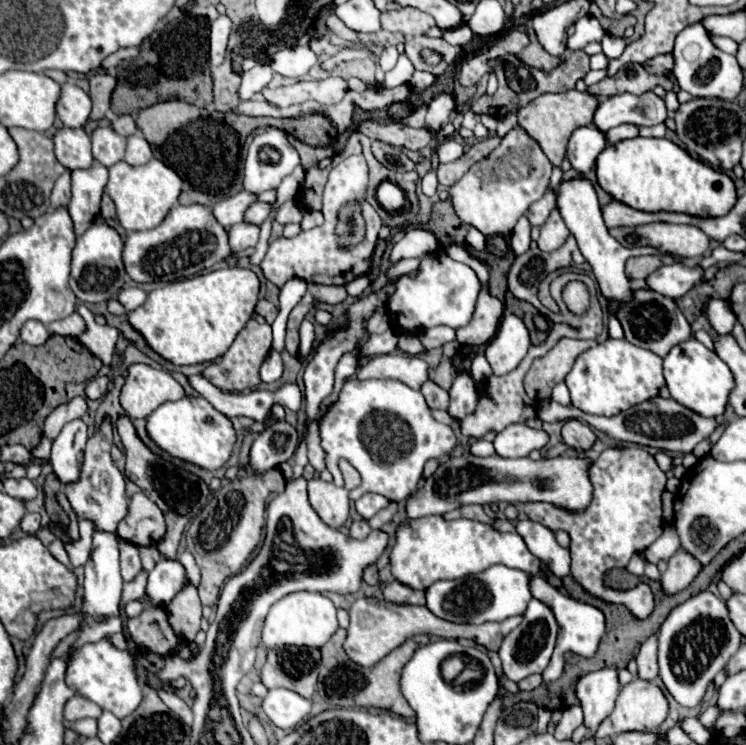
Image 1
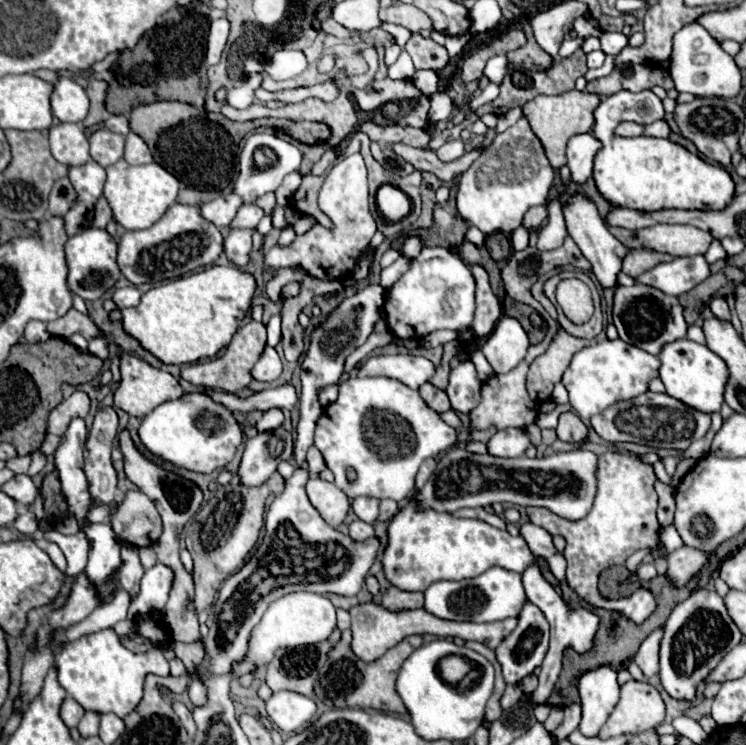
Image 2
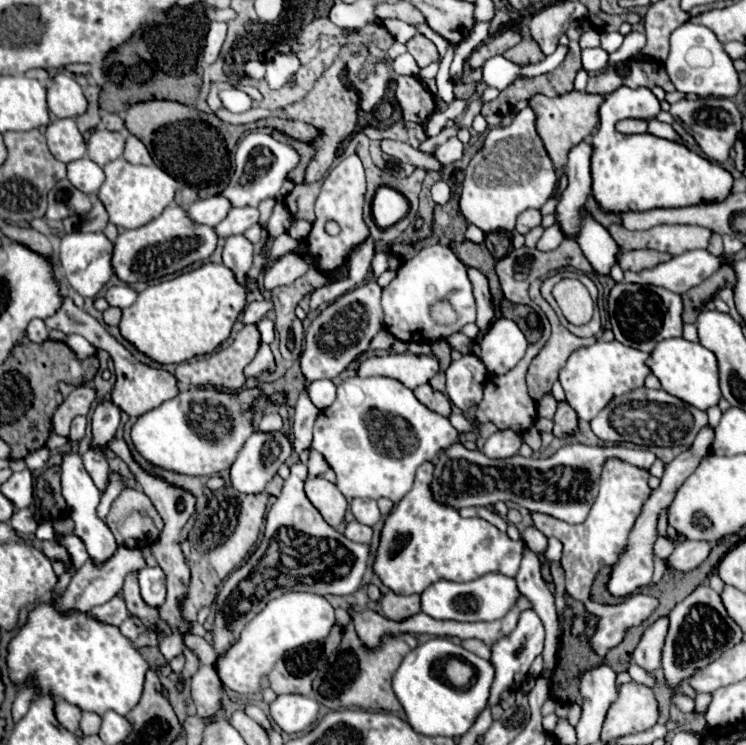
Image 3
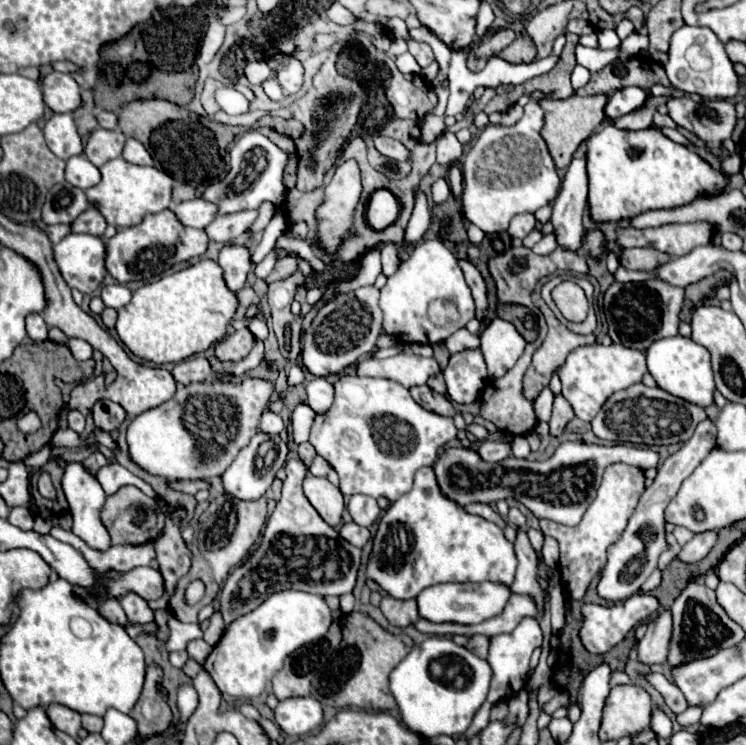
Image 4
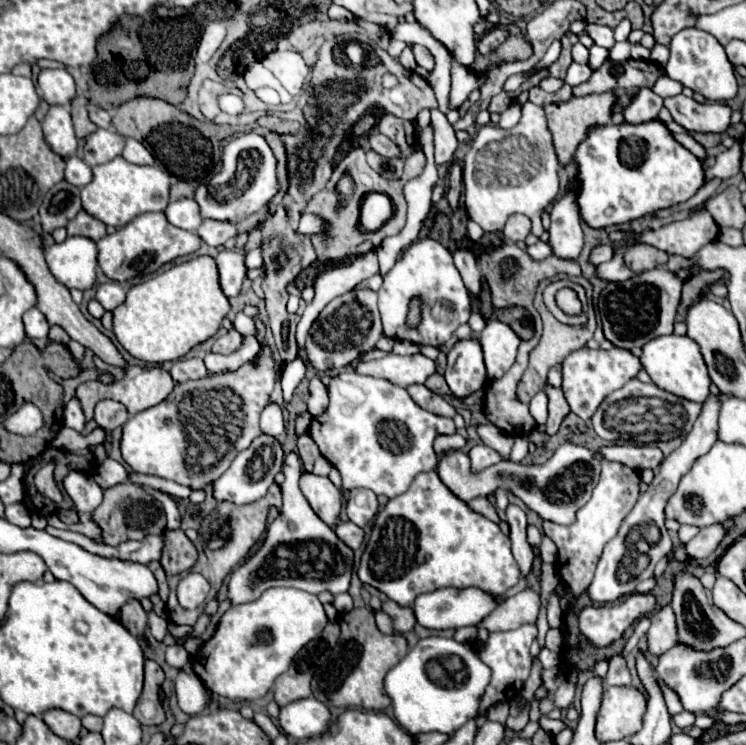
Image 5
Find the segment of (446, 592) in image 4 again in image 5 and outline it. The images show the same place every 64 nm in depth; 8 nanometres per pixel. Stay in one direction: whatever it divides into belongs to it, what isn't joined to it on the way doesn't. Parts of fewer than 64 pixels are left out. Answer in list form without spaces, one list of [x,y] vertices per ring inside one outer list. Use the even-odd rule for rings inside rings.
[[[438,588],[436,592],[426,592],[420,594],[414,600],[414,614],[420,626],[430,628],[430,630],[456,630],[462,626],[474,626],[484,620],[494,608],[498,606],[498,596],[484,592],[480,588]]]

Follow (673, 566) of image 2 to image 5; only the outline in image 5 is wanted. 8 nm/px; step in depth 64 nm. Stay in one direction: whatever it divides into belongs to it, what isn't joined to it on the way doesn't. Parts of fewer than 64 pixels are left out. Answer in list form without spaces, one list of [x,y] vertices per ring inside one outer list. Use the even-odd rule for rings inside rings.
[[[720,524],[702,528],[688,544],[686,544],[686,554],[694,560],[706,558],[706,554],[712,554],[714,548],[720,544],[720,540],[724,538],[724,528]]]

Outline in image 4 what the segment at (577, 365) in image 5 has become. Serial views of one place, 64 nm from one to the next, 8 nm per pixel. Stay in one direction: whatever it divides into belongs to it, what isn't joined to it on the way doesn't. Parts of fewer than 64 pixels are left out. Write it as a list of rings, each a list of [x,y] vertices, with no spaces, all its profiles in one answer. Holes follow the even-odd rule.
[[[592,344],[570,352],[566,362],[560,366],[558,376],[562,380],[562,396],[570,402],[578,418],[590,422],[604,406],[608,396],[642,382],[646,372],[646,356],[640,350],[626,348],[622,344]]]

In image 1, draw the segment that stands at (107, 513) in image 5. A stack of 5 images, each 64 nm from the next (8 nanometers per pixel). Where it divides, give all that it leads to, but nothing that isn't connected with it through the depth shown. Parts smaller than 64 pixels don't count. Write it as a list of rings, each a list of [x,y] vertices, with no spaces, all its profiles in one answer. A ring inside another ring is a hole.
[[[142,492],[134,494],[130,500],[128,516],[118,526],[120,538],[136,546],[152,546],[164,536],[164,532],[166,522],[162,510]]]

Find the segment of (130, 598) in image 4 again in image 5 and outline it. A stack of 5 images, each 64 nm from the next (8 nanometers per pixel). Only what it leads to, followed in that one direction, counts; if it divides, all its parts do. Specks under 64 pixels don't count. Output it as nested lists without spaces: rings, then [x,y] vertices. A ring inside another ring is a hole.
[[[128,600],[128,604],[124,604],[124,608],[122,608],[122,624],[134,636],[138,636],[138,634],[142,634],[146,630],[148,612],[142,608],[142,604],[138,600]]]

